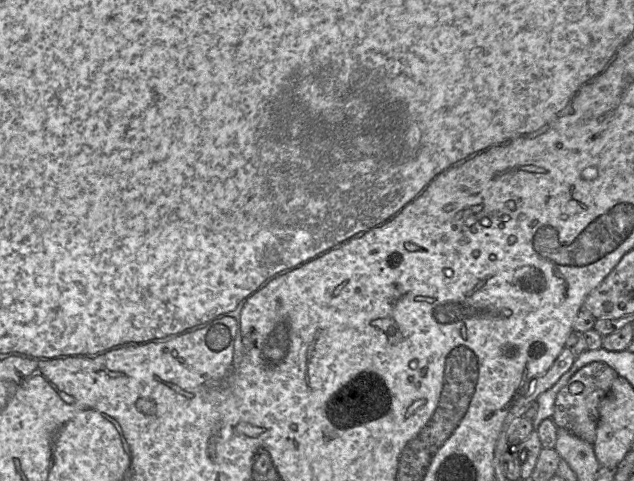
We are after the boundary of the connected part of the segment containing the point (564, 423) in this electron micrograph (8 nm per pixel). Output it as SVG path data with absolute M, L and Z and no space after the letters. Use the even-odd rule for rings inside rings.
M592 362L579 369L557 393L551 417L556 427L566 429L578 438L593 444L600 403L609 393L617 376L617 372L604 362Z

